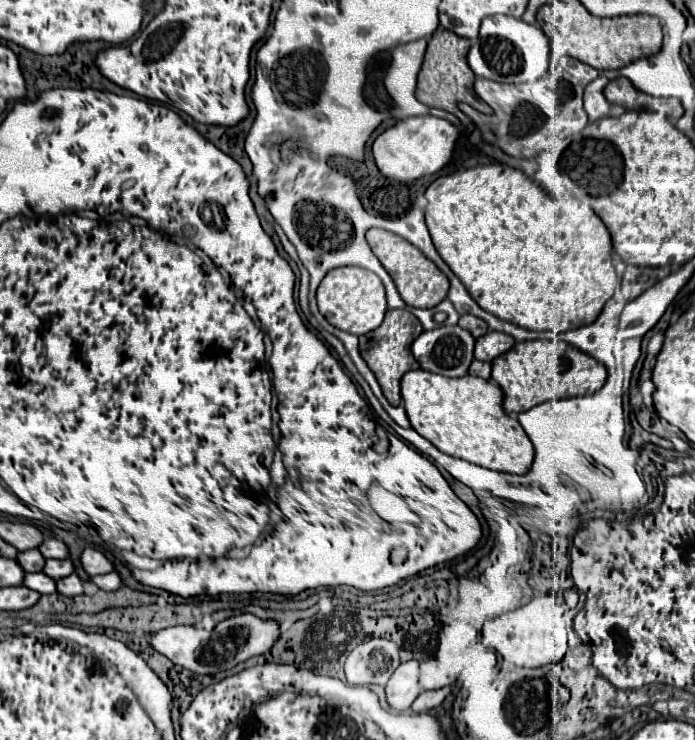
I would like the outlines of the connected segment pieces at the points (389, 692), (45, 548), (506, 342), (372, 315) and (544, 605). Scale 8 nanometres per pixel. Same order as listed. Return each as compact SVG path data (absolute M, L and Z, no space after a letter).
M418 661L402 663L386 683L386 703L398 713L406 713L412 701L422 691L418 679L420 679L420 663Z
M46 539L40 547L38 547L38 551L42 553L42 557L48 557L48 559L66 559L68 557L68 547L62 543L62 541L58 541L58 539Z
M488 331L486 335L476 339L474 357L480 359L480 361L492 361L498 355L506 353L512 345L514 345L514 339L510 335L498 333L498 331Z
M338 267L332 269L320 283L318 293L318 309L326 317L326 321L342 331L352 335L364 335L374 327L380 327L386 315L386 293L384 285L372 271L362 267Z
M552 593L534 597L528 605L486 621L482 627L482 645L494 649L516 667L542 667L558 663L568 649L564 611Z

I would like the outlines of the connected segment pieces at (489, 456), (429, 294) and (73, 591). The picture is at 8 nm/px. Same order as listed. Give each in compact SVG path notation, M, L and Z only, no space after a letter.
M416 369L402 377L400 387L402 403L412 427L436 449L504 473L522 475L532 467L532 443L518 419L502 409L502 389L496 383L474 375L448 379Z
M370 229L366 233L366 239L368 239L368 245L372 247L374 255L380 259L382 267L394 279L396 289L398 289L400 297L406 301L406 305L430 309L430 307L436 307L440 301L444 301L448 287L450 287L446 275L428 257L424 257L412 243L408 243L406 239L390 233L390 231L384 231L384 229Z
M78 575L62 577L62 579L58 579L58 589L56 589L56 593L66 595L66 597L76 597L76 595L84 593L82 583L84 583L84 581L82 581Z

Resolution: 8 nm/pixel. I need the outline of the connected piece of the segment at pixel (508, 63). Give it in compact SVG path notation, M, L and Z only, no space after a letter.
M508 15L486 17L480 25L480 35L472 41L468 51L468 65L476 77L484 77L498 83L526 83L536 81L548 73L550 43L546 33L528 25L522 19L512 19Z

